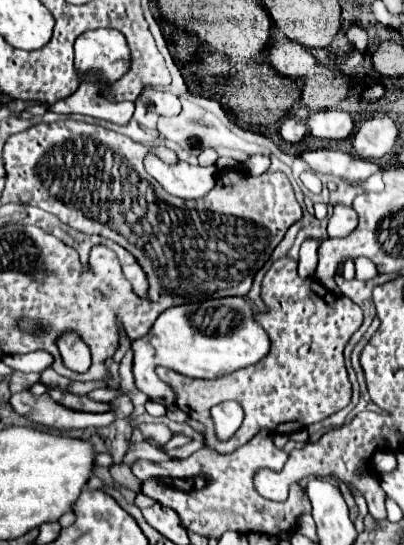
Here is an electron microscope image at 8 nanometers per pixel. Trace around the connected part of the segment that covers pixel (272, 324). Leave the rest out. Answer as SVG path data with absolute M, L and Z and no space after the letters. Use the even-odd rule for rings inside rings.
M287 256L275 260L267 270L261 284L261 300L267 312L257 312L253 318L269 334L271 350L267 358L219 380L193 380L181 374L161 376L173 388L175 404L195 414L191 420L205 426L205 446L211 446L219 454L235 452L261 430L285 434L303 430L343 410L351 402L351 382L343 364L343 348L361 326L361 308L347 296L335 296L335 292L323 288L315 278L301 278L297 274L297 260ZM225 400L239 402L247 420L243 420L243 428L227 442L217 442L209 408Z

